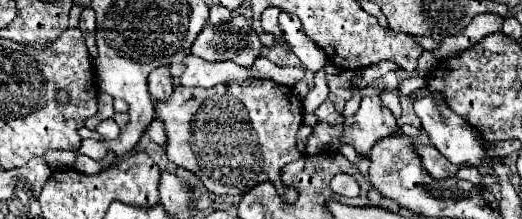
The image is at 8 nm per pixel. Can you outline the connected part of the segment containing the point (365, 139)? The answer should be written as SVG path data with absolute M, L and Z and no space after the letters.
M365 96L361 100L361 106L355 116L345 118L343 122L343 132L331 140L331 146L339 150L343 144L353 146L361 156L369 158L371 148L375 146L377 140L383 136L395 134L397 122L389 108L383 106L379 96Z

